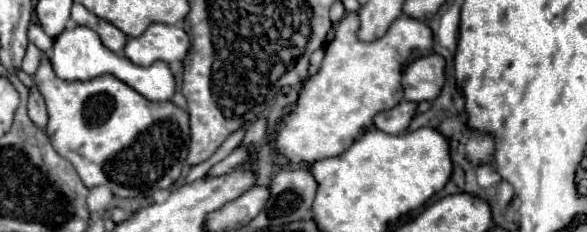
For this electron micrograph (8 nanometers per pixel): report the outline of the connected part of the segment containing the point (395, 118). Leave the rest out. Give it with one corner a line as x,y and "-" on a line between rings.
402,100
396,108
392,110
386,110
386,112
380,112
376,118
374,118
374,126
382,132
388,132
388,134
400,134
408,128
408,124
412,122
414,118
414,112
416,112
416,102
408,102
408,100

